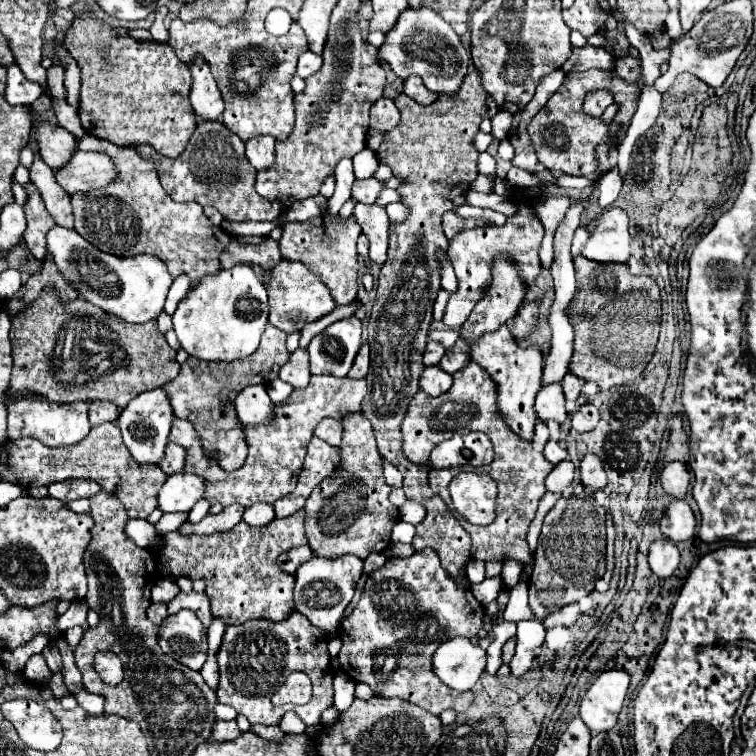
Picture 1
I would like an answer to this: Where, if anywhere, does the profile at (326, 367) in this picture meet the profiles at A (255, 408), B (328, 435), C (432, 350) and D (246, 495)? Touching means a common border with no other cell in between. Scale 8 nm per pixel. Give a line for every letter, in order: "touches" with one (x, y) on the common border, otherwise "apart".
A: apart
B: apart
C: apart
D: touches (329, 374)

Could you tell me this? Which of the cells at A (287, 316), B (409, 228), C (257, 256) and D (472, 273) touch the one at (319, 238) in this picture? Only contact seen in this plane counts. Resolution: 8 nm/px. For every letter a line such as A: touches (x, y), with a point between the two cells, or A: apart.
A: touches (314, 274)
B: apart
C: touches (278, 249)
D: apart

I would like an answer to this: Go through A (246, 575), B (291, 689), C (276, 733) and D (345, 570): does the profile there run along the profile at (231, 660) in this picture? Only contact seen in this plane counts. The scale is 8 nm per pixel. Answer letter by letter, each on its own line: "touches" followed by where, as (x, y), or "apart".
A: touches (261, 618)
B: touches (283, 683)
C: touches (264, 724)
D: touches (311, 622)

